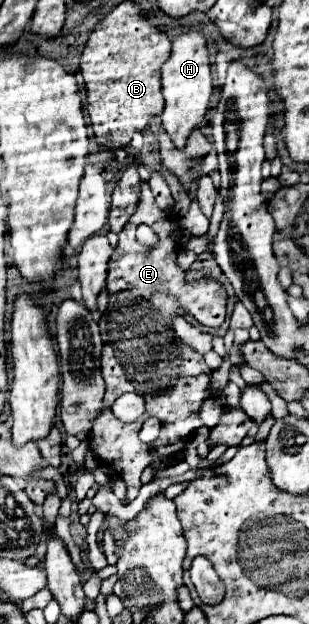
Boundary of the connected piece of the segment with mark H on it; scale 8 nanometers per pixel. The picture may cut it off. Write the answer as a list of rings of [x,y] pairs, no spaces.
[[[188,29],[186,33],[174,39],[172,55],[162,65],[162,93],[166,99],[166,107],[160,115],[160,121],[176,147],[184,147],[188,133],[194,127],[200,127],[210,103],[212,89],[214,85],[212,85],[212,69],[210,69],[206,37],[200,29]]]

